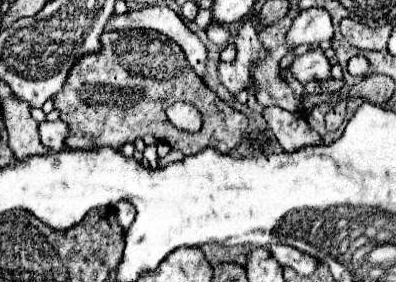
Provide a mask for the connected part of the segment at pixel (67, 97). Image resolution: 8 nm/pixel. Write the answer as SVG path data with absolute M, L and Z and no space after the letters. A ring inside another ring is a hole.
M124 29L102 33L100 45L100 51L84 55L72 65L62 91L52 97L70 131L64 141L68 149L122 149L122 145L146 133L184 151L184 155L196 155L206 147L230 153L238 147L248 127L246 115L226 105L216 93L208 93L208 87L186 63L184 51L174 41L162 33ZM176 101L186 101L200 109L204 125L198 133L178 131L168 121L164 111Z

